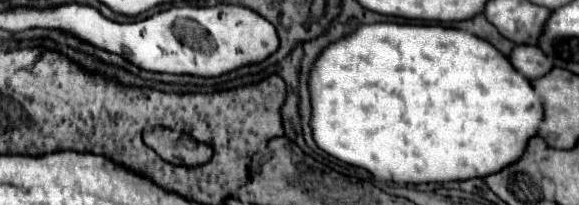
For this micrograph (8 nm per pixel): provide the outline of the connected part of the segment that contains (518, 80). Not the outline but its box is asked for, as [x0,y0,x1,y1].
[309,23,541,183]

